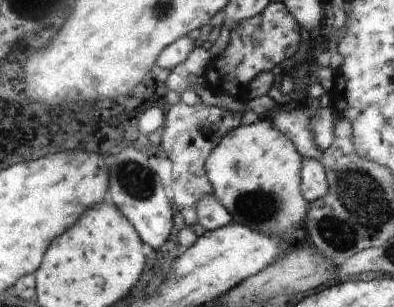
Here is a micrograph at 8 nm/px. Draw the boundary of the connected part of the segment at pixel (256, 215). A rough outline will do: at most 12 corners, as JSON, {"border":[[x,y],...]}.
{"border":[[241,124],[204,168],[233,222],[293,235],[303,159],[278,126]]}

